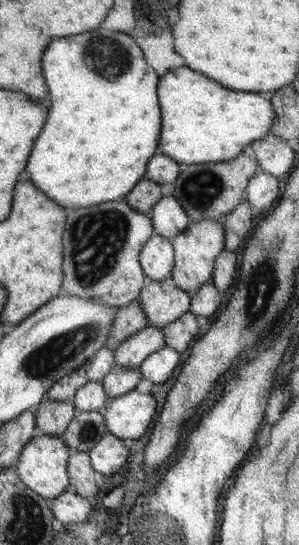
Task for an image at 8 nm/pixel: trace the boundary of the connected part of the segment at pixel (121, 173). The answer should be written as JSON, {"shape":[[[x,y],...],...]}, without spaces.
{"shape":[[[100,26],[97,30],[91,30],[87,34],[77,34],[71,38],[55,38],[45,48],[43,58],[41,59],[41,74],[47,82],[49,98],[51,98],[51,106],[49,106],[49,116],[47,122],[39,134],[39,138],[35,140],[33,152],[29,156],[27,162],[27,174],[29,180],[43,192],[47,194],[53,202],[57,202],[63,208],[85,208],[85,206],[93,206],[93,204],[101,204],[101,202],[109,202],[109,200],[119,200],[126,194],[129,194],[133,187],[145,176],[145,166],[149,162],[151,156],[155,156],[157,152],[157,144],[159,144],[159,130],[161,130],[161,110],[159,110],[159,102],[157,102],[157,87],[159,86],[159,75],[147,63],[143,56],[143,51],[135,43],[133,38],[121,31],[109,30]]]}

